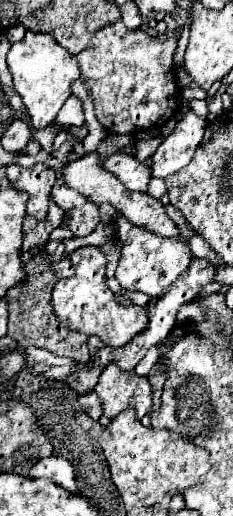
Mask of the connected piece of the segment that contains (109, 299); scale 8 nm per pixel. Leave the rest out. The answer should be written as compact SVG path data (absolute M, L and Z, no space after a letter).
M96 246L78 248L70 254L70 260L76 266L76 272L72 278L62 278L56 282L52 290L52 306L56 316L72 330L84 332L84 334L96 334L106 346L120 348L128 344L140 330L148 326L148 314L146 306L136 304L120 304L116 302L116 296L106 286L106 254Z

